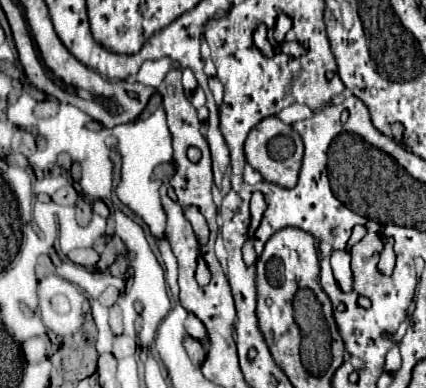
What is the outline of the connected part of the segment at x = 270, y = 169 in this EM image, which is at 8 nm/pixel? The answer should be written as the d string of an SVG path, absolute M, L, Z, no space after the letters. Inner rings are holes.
M267 117L267 119L263 119L261 123L257 123L251 129L251 133L249 133L247 141L245 141L245 157L247 157L247 163L255 171L259 171L265 181L275 183L275 185L285 187L285 189L291 189L291 187L295 187L297 177L299 177L301 157L303 157L303 143L301 143L299 133L295 133L295 129L291 125L285 125L277 117ZM271 145L273 147L281 145L281 147L277 147L277 153L275 153L275 149L271 153Z

